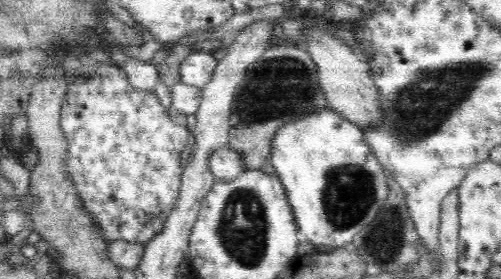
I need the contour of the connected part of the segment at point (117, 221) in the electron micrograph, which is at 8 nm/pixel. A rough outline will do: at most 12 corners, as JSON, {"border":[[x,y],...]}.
{"border":[[100,64],[67,86],[76,195],[109,243],[146,246],[190,130]]}

